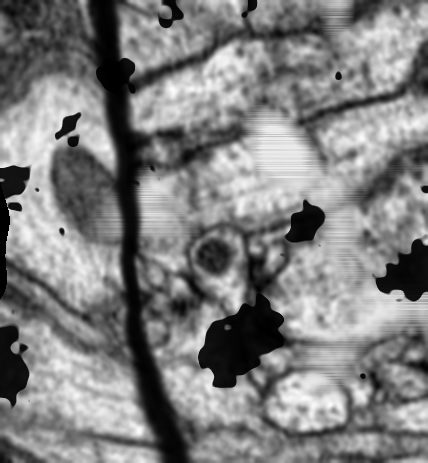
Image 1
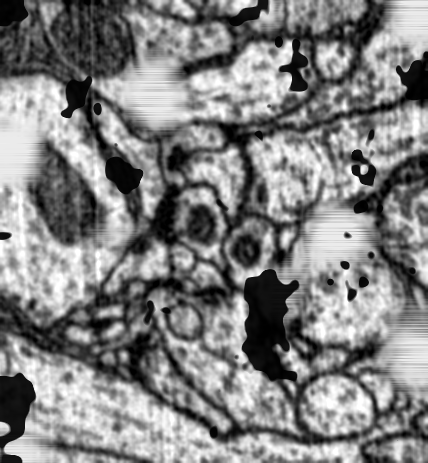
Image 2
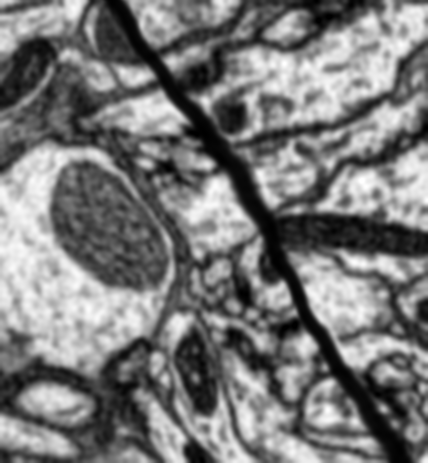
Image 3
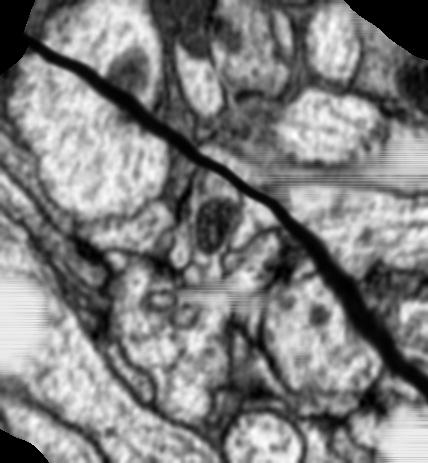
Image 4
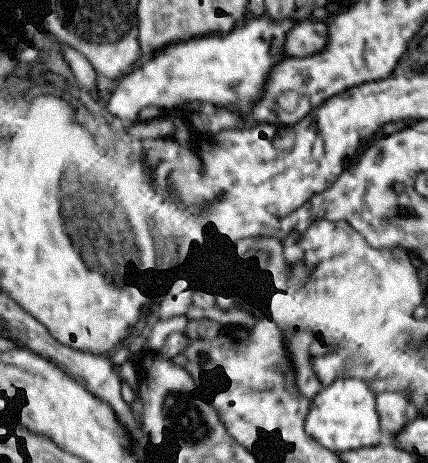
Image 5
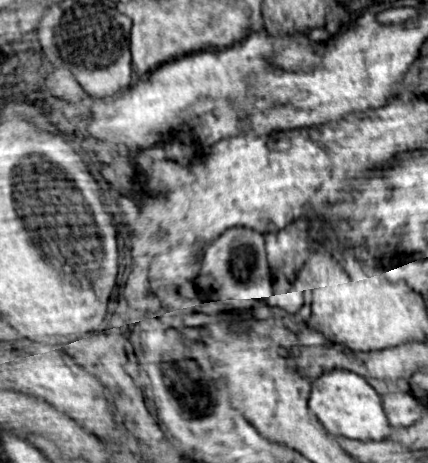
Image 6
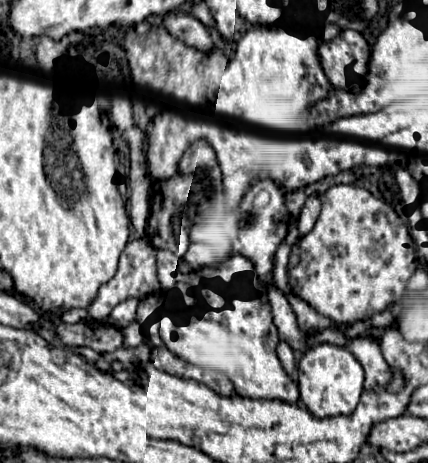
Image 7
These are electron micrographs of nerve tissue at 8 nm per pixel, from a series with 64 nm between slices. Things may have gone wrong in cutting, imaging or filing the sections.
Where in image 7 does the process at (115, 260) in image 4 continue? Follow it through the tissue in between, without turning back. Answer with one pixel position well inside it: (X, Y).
(125, 313)

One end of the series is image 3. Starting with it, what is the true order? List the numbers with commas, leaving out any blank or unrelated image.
3, 6, 5, 1, 2, 7, 4

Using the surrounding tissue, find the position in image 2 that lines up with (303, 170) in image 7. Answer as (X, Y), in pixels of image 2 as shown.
(293, 204)

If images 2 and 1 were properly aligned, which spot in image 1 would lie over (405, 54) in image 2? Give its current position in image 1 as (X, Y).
(404, 45)

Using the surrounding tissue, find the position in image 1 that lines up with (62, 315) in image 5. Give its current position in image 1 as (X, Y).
(67, 282)

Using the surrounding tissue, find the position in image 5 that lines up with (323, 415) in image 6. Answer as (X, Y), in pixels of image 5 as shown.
(319, 430)

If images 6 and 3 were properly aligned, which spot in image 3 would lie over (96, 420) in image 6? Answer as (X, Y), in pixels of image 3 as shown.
(98, 426)

